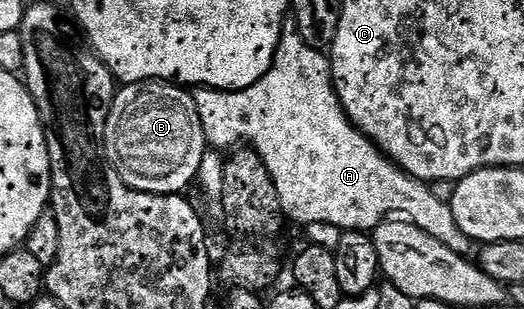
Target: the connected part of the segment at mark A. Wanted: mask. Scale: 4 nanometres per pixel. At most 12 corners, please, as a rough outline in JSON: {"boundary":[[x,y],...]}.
{"boundary":[[293,23],[247,88],[193,93],[211,149],[260,156],[298,224],[411,220],[449,203],[351,124]]}

